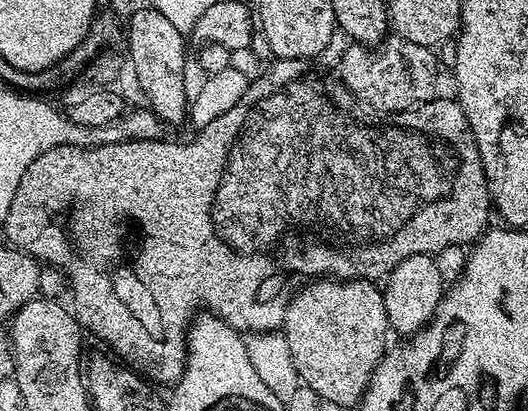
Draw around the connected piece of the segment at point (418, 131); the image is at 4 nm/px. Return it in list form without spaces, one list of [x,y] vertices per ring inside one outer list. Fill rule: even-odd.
[[[275,58],[272,63],[271,67],[268,65],[261,74],[250,79],[247,91],[235,107],[199,128],[192,142],[116,140],[104,142],[101,146],[58,146],[37,156],[37,160],[33,160],[27,169],[30,174],[71,174],[71,186],[63,186],[63,190],[115,190],[115,206],[119,206],[119,216],[131,214],[135,221],[134,233],[139,233],[139,242],[133,248],[139,254],[139,258],[135,258],[135,270],[139,270],[139,278],[147,282],[147,290],[155,294],[155,302],[159,302],[159,314],[167,318],[167,338],[151,338],[151,334],[147,334],[147,330],[143,330],[135,318],[119,318],[119,322],[127,322],[135,334],[131,334],[131,338],[127,338],[127,334],[115,334],[115,338],[111,338],[110,349],[136,374],[142,374],[152,384],[174,384],[179,381],[187,363],[187,332],[191,319],[204,308],[225,319],[234,330],[275,332],[282,327],[287,306],[293,297],[291,278],[311,280],[316,276],[326,276],[331,280],[383,280],[397,268],[397,264],[401,264],[401,260],[409,260],[409,256],[439,256],[446,246],[466,247],[488,229],[487,210],[489,212],[492,209],[489,180],[483,171],[469,120],[465,120],[465,112],[454,97],[439,96],[434,102],[426,102],[423,105],[423,118],[419,118],[414,109],[401,111],[401,118],[391,116],[391,122],[379,122],[380,118],[367,118],[367,114],[359,114],[359,110],[355,110],[359,100],[347,91],[344,83],[334,77],[325,82],[325,86],[315,84],[311,74],[316,66],[314,61],[306,58]]]

